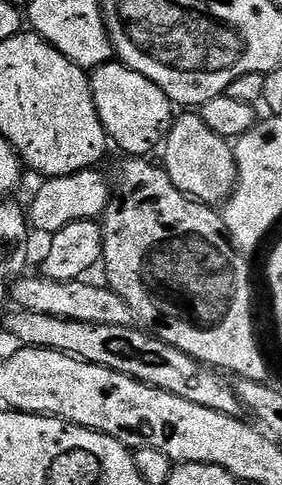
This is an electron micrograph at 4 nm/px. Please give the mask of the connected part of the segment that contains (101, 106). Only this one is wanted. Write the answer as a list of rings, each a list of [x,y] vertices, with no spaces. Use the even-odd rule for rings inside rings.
[[[109,62],[95,69],[90,79],[94,106],[109,141],[115,147],[117,144],[125,157],[151,157],[151,152],[163,145],[165,136],[172,128],[174,105],[170,97],[161,88],[154,86],[150,78],[119,62]]]

